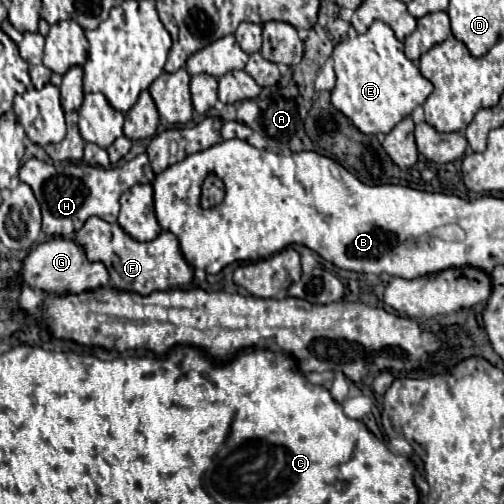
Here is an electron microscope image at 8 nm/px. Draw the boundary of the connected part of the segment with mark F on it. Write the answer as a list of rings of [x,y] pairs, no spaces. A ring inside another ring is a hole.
[[[89,218],[75,234],[75,242],[83,248],[89,262],[103,262],[113,286],[125,292],[151,294],[155,290],[173,290],[193,280],[193,268],[185,262],[179,242],[171,232],[161,232],[151,242],[137,242],[123,232],[119,224],[109,224],[101,218]]]

